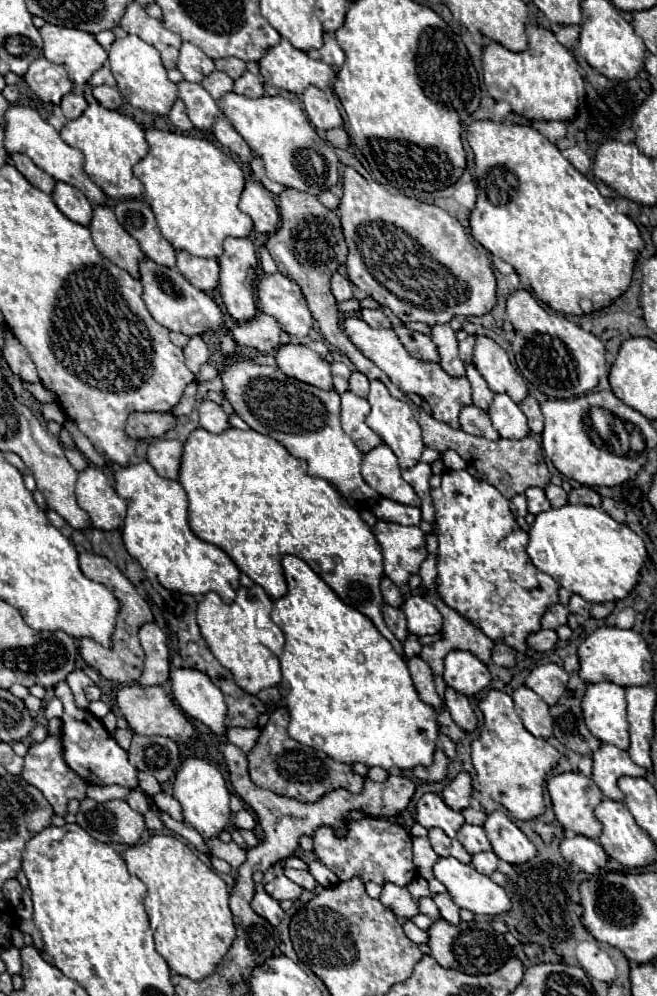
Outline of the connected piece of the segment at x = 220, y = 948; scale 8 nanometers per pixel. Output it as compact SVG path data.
M156 834L142 846L130 846L124 852L124 860L128 872L146 884L144 906L154 930L156 952L174 974L204 980L236 938L226 882L174 836Z

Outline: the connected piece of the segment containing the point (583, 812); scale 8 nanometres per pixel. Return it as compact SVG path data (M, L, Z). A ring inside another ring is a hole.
M564 772L564 774L558 774L558 776L548 780L548 792L550 792L550 798L552 798L556 820L564 828L568 828L576 834L584 834L588 838L598 838L602 834L602 824L594 816L594 808L602 802L602 792L594 784L592 778L588 778L580 772Z

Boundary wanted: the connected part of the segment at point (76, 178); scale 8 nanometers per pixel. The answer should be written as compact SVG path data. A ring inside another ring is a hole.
M10 106L6 112L6 150L8 152L20 152L32 158L32 162L42 168L44 172L48 172L54 180L66 182L76 186L78 190L82 190L82 194L94 202L94 204L106 204L106 194L102 192L102 188L98 184L92 182L92 178L86 174L84 170L84 154L78 148L72 148L70 144L66 144L58 130L54 126L50 126L46 120L42 120L38 116L36 110L32 108L24 108L24 106Z

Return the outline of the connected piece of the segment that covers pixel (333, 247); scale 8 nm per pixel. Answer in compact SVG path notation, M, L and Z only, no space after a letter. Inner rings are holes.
M288 188L286 192L280 194L278 198L278 204L280 204L280 218L282 218L282 226L278 228L276 234L272 234L266 242L266 248L270 252L270 256L274 258L276 266L278 266L278 272L284 274L286 278L290 278L292 282L296 282L308 302L308 308L314 316L314 320L318 322L320 326L320 332L322 336L332 344L336 346L340 352L344 352L352 364L362 372L366 374L370 380L382 380L390 390L392 390L392 396L396 398L404 398L408 404L410 400L406 398L406 394L402 394L390 380L388 376L378 368L374 366L350 340L348 336L340 330L338 326L338 308L336 308L336 298L332 296L330 292L330 276L336 272L336 268L340 264L344 264L346 260L346 254L348 254L348 248L346 248L346 242L344 242L344 236L342 236L342 228L340 228L340 218L334 210L328 210L324 208L316 196L312 194L304 194L304 192L298 192L298 190L292 190Z

